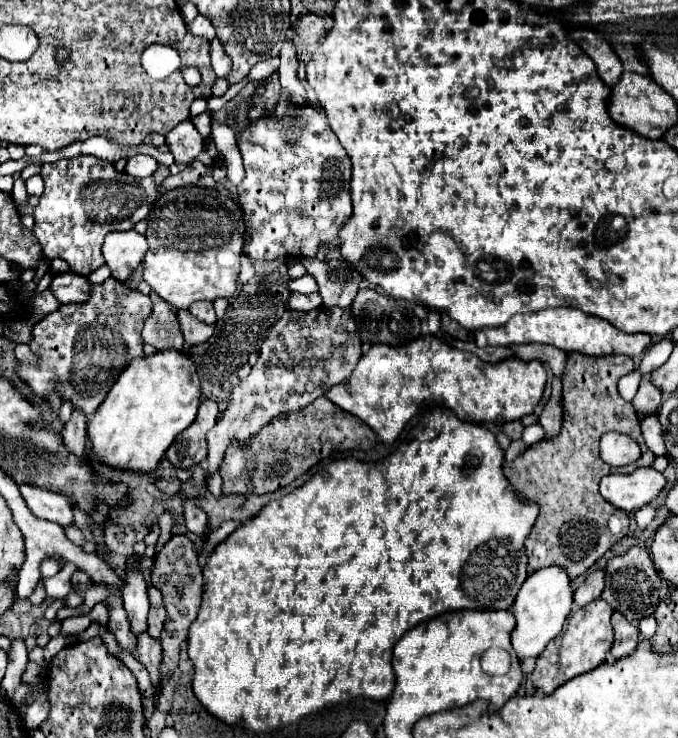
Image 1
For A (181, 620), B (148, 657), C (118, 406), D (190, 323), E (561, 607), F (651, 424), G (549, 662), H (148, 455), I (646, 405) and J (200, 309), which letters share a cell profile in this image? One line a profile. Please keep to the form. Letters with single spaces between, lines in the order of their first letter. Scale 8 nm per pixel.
A
B
C H
D
E
F
G
I
J

